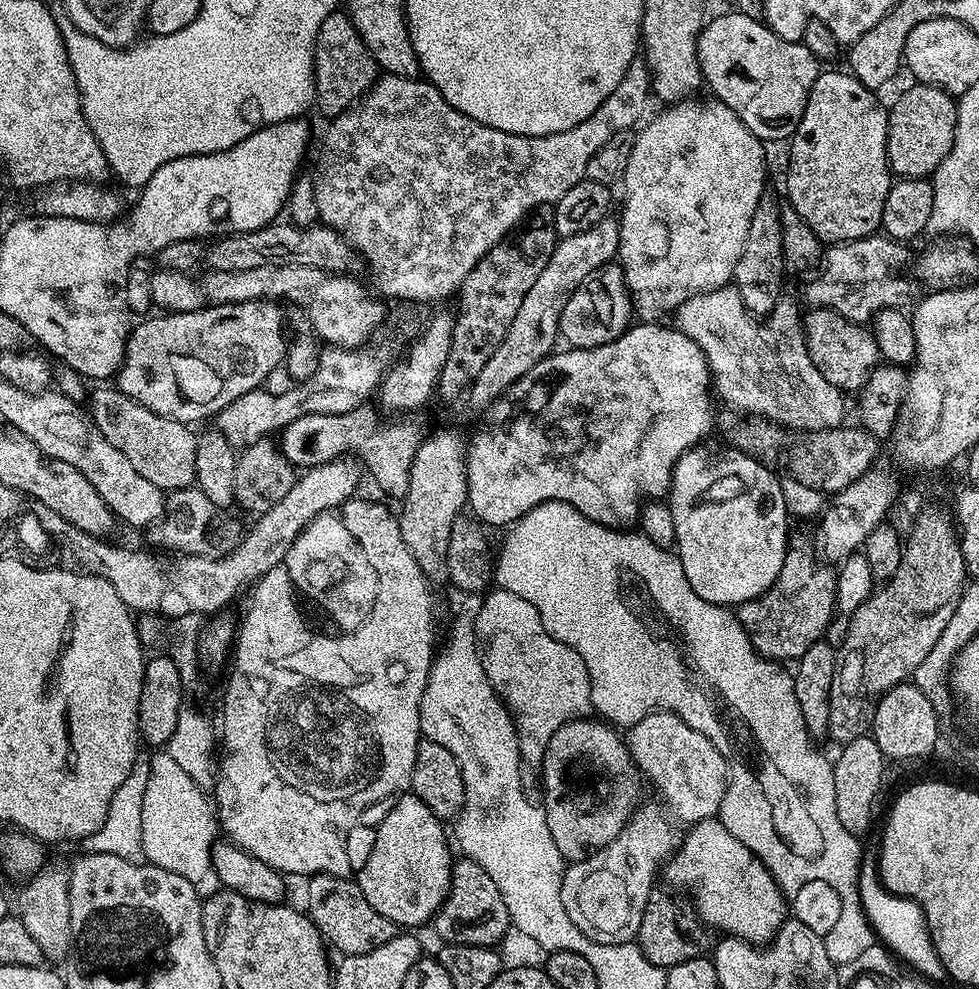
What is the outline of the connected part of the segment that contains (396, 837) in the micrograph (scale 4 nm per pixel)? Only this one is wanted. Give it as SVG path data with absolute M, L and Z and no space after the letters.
M400 794L395 797L392 809L384 816L384 821L380 824L380 829L376 832L376 841L372 844L372 849L368 852L368 857L364 860L364 865L359 865L358 868L358 883L362 894L366 898L366 902L370 902L370 906L374 906L374 910L378 910L378 914L382 914L386 918L390 918L397 926L404 926L404 924L424 924L433 919L436 913L439 912L440 907L443 906L444 900L448 897L448 887L452 881L452 866L454 863L454 856L448 853L448 840L444 837L444 828L441 817L435 816L430 810L430 806L426 806L426 802L422 802L418 797L411 794Z

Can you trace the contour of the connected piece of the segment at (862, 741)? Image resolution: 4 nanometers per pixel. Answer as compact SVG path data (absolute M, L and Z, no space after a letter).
M870 734L847 741L840 757L832 764L834 774L834 806L838 806L838 822L846 826L851 836L864 838L872 828L876 816L876 803L880 800L880 787L884 784L886 758L878 742Z

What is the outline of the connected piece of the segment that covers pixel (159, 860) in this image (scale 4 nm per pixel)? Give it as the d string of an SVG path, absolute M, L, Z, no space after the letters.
M158 750L148 760L148 776L145 797L142 800L142 846L145 861L156 868L178 873L195 885L201 885L211 875L212 845L215 843L213 830L216 830L216 816L213 805L205 791L192 782L190 776L177 765L166 750Z

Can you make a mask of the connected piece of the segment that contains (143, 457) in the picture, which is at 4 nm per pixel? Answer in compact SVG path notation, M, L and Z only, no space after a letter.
M100 386L92 396L90 419L96 429L114 446L126 454L134 470L142 474L149 482L154 482L161 490L187 488L196 478L196 442L197 433L189 425L179 424L170 418L154 414L146 406L131 400L115 386Z

